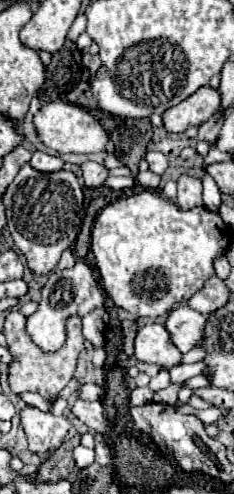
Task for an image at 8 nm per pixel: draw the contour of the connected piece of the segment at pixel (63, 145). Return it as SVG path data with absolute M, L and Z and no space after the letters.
M50 102L40 108L40 112L34 116L34 126L38 130L38 138L52 150L64 154L64 152L74 152L74 154L94 154L94 152L104 152L106 146L110 144L110 136L102 128L102 124L82 106L68 104L68 102Z

